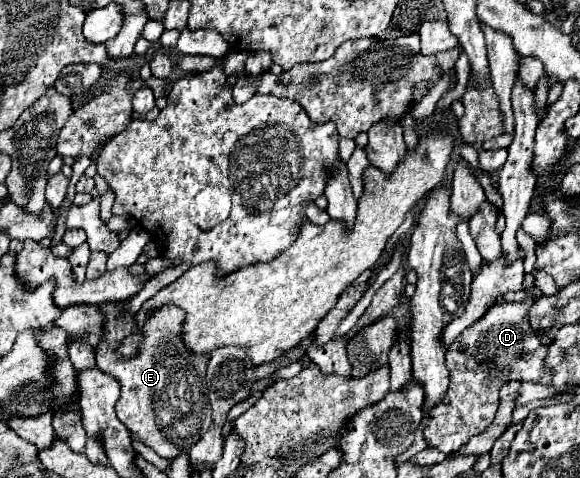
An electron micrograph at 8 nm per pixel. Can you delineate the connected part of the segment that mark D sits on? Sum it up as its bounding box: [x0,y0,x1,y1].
[423,303,551,455]

